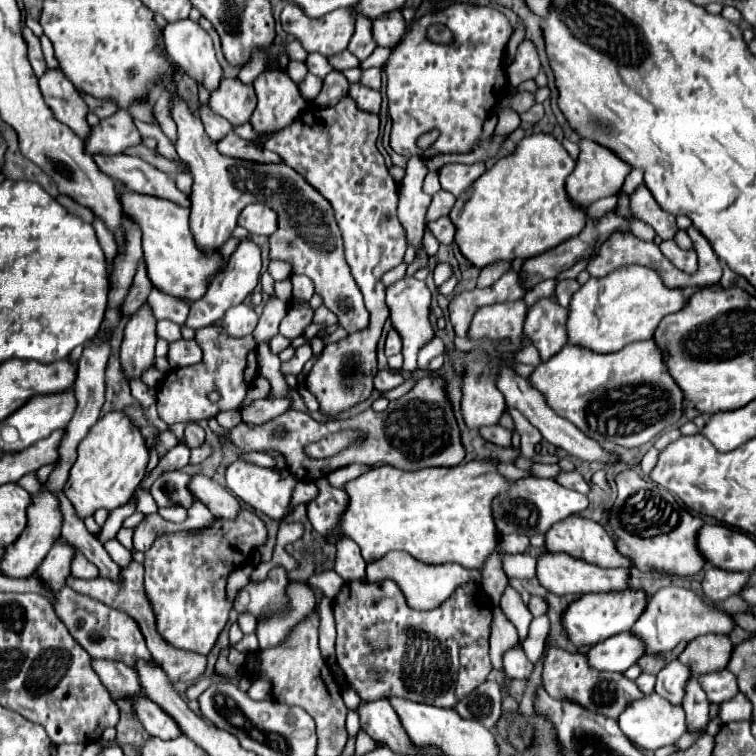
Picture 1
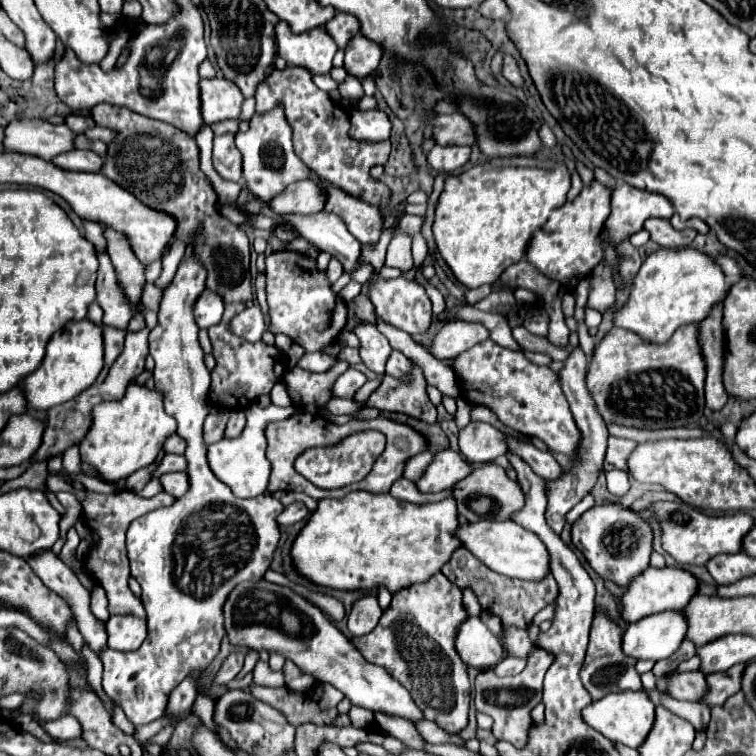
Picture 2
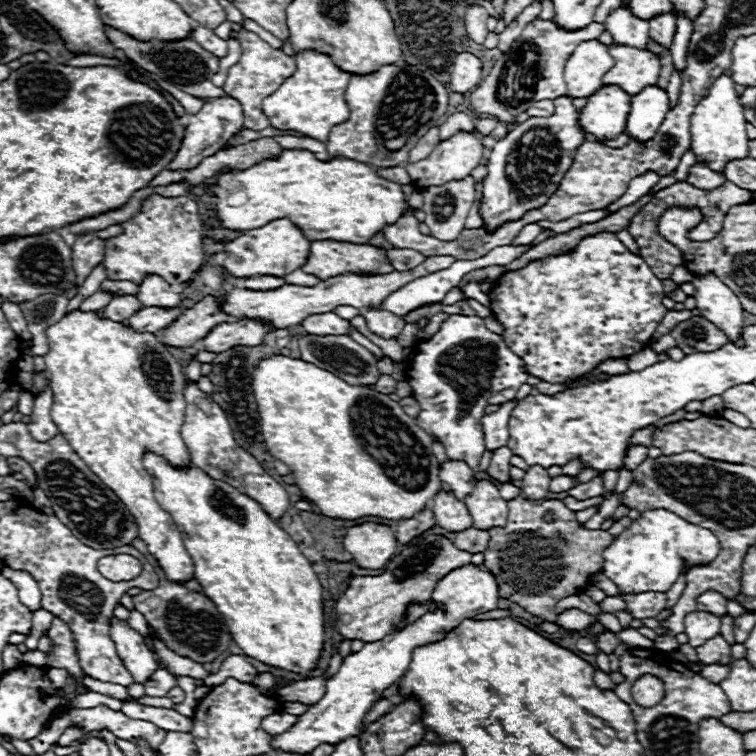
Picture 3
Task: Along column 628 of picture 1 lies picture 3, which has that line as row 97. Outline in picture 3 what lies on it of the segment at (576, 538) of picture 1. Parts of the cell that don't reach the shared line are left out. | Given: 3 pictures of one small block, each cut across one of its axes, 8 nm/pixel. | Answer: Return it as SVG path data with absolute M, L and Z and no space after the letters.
M568 96L556 98L554 106L554 116L532 116L496 142L488 158L488 176L482 186L480 202L480 216L488 232L506 222L520 220L528 210L544 206L568 172L574 152L586 140L586 134L582 134L578 126L578 112L572 106L572 100Z

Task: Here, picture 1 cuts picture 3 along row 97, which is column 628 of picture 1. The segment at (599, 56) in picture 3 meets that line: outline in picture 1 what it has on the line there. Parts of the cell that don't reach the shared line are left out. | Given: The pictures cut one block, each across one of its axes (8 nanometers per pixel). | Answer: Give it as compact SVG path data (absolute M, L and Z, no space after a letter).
M544 552L538 558L536 576L540 584L552 594L594 594L594 592L624 592L630 588L630 570L628 568L602 568L576 560L568 554L548 554Z

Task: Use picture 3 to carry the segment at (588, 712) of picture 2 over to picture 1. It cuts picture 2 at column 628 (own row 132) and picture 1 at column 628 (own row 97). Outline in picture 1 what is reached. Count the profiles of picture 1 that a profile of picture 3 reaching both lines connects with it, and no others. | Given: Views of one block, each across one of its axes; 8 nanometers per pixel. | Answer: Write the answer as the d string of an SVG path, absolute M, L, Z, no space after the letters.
M656 692L632 702L622 712L618 724L620 724L620 730L628 736L628 740L638 744L644 750L656 750L656 748L666 746L666 744L676 744L678 738L688 730L684 710L680 706L674 706L674 704L666 702L666 698L658 696Z

